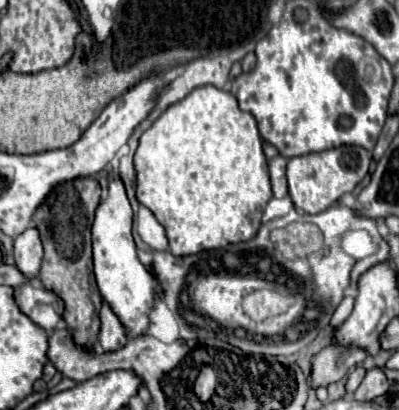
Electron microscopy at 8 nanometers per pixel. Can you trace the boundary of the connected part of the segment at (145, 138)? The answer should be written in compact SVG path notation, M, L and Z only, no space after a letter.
M214 86L194 88L182 102L160 114L140 136L134 168L136 198L166 228L174 256L250 240L272 198L263 140L254 116L238 108L234 94Z

